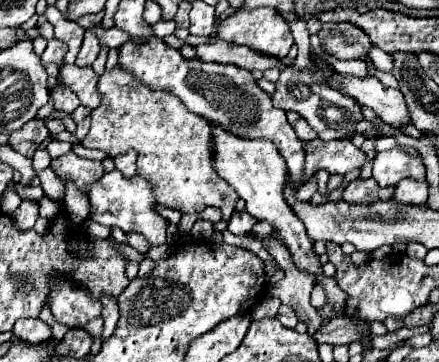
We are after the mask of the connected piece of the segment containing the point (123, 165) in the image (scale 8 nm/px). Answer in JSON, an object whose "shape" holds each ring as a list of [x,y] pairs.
{"shape":[[[128,150],[120,156],[116,156],[114,164],[116,164],[116,170],[120,170],[124,178],[136,176],[136,152],[134,150]]]}

